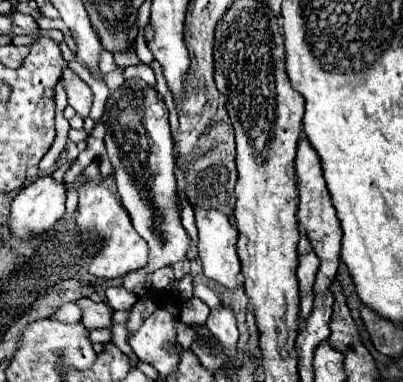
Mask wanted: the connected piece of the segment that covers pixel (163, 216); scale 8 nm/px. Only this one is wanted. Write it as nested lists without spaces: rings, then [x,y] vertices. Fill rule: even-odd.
[[[132,78],[132,80],[124,80],[124,84],[110,94],[108,102],[106,102],[106,110],[102,116],[102,124],[106,128],[106,150],[108,156],[112,160],[114,166],[114,174],[116,174],[116,184],[118,184],[118,192],[122,198],[122,206],[128,210],[130,220],[136,228],[136,232],[148,242],[150,246],[150,258],[152,262],[145,268],[128,273],[123,282],[124,288],[137,294],[139,297],[146,292],[144,283],[146,276],[162,266],[168,264],[176,264],[180,260],[184,260],[188,248],[190,248],[190,238],[180,222],[180,214],[174,206],[174,196],[176,196],[176,176],[174,176],[174,146],[172,146],[172,136],[170,136],[170,124],[168,124],[168,108],[164,104],[164,100],[158,98],[158,92],[148,86],[144,80],[140,78]]]

